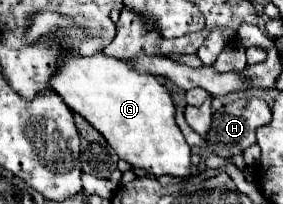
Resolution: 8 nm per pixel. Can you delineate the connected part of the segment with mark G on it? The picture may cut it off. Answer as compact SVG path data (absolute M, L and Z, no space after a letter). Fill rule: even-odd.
M97 52L89 58L79 58L75 54L67 54L63 58L63 64L59 66L59 72L51 80L53 90L63 98L63 102L77 114L81 114L91 126L95 126L109 146L117 152L117 156L125 162L129 162L133 168L143 168L155 176L169 174L177 178L189 178L199 174L199 168L191 162L191 148L185 142L177 122L175 122L175 106L171 100L169 90L159 82L157 76L151 74L139 74L133 70L131 64L109 58L103 52Z

